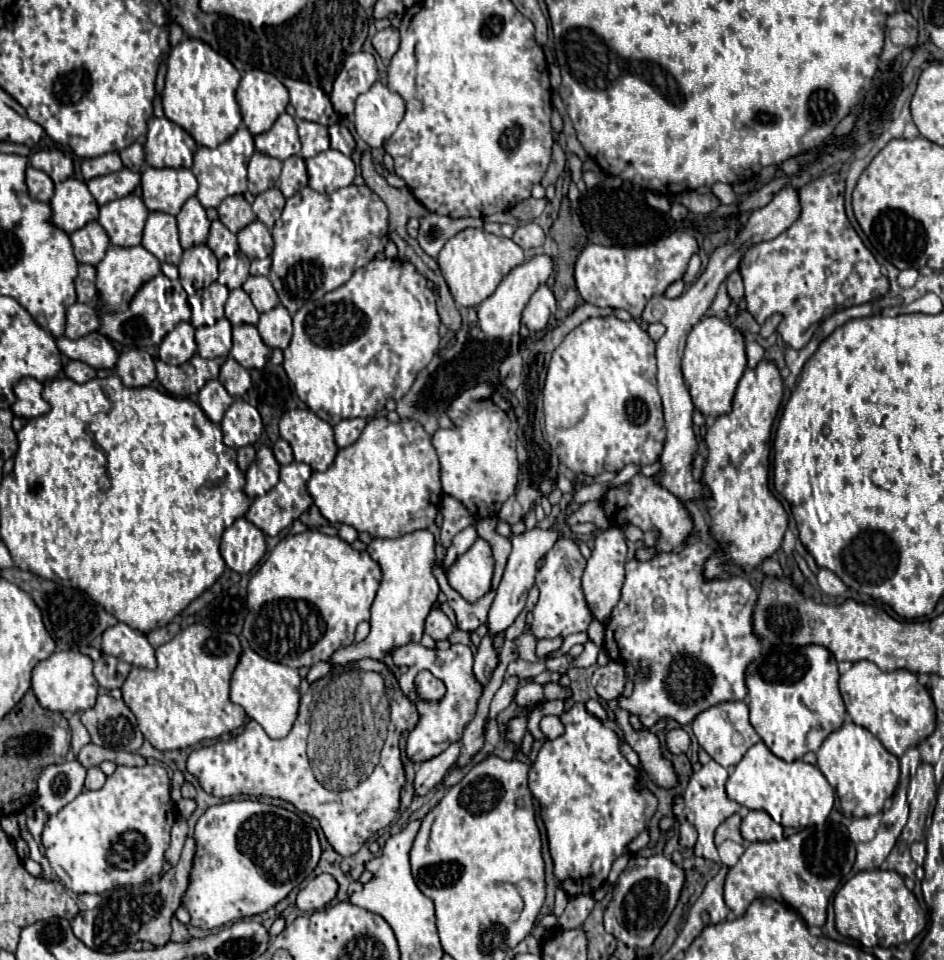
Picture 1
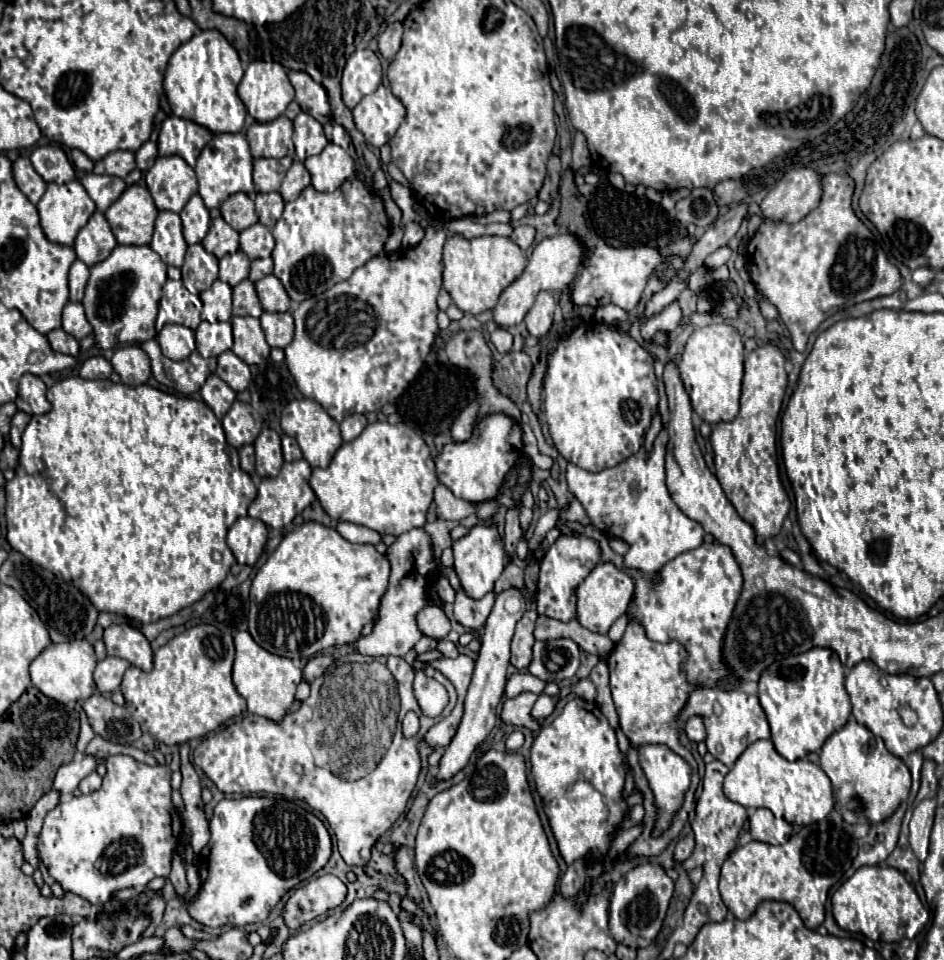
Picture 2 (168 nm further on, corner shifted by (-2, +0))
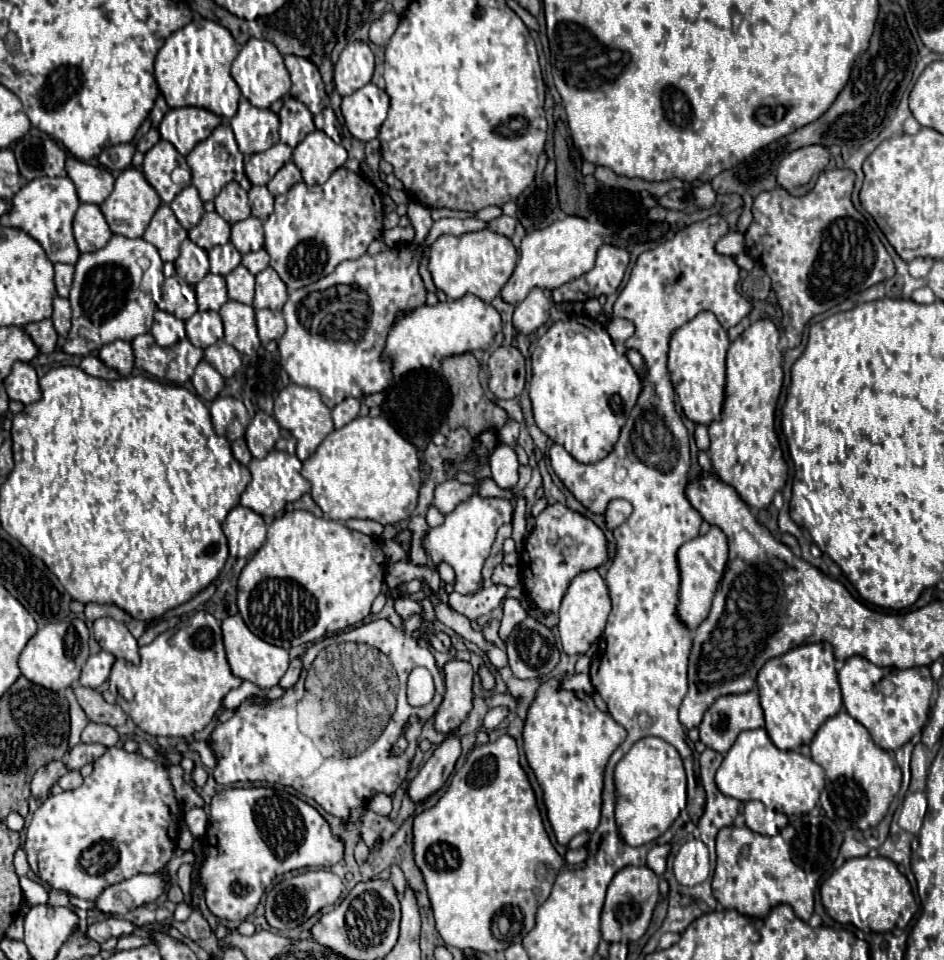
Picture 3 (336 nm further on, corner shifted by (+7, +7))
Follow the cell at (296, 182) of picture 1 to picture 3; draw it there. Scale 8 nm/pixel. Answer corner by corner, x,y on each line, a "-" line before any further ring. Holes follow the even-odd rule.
287,162
267,184
269,192
273,196
279,196
279,194
285,194
293,184
301,182
301,170
293,164
293,162

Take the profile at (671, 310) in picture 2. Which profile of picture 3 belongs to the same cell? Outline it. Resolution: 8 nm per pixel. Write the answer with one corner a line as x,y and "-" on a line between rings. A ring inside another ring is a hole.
613,318
607,324
607,332
609,332
613,342
625,342
635,332
635,326
625,318

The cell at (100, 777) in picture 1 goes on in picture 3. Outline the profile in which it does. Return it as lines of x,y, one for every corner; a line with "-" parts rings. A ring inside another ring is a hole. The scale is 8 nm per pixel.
71,770
67,772
61,780
59,780
59,786
63,790
73,790
73,788
79,788
83,784
83,776
77,772
77,770

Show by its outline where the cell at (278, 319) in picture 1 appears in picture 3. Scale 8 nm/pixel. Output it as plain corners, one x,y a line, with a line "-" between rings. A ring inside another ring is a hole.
257,310
255,318
257,318
259,338
263,344
267,344
271,340
279,340
283,336
285,318
283,318
281,310

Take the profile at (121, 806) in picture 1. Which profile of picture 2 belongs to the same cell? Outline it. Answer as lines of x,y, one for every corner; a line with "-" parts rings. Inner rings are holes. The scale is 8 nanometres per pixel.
112,755
104,763
106,775
102,779
100,791
90,795
76,795
70,801
68,799
60,801
46,815
38,841
40,859
46,865
48,873
62,885
64,891
76,893
88,899
90,903
104,903
120,889
128,887
142,889
154,877
168,877
170,863
182,833
182,823
178,825
178,817
176,817
176,833
172,827
174,817
174,803
170,797
172,771
166,765
150,767
128,755

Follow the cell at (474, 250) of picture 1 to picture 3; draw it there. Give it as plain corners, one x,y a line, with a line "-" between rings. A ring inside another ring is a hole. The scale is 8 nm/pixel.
489,228
463,236
443,234
431,244
429,252
429,272
433,276
433,282
451,300
459,300
465,294
475,294
485,304
489,304
513,274
515,264
517,250
513,242
507,236
491,232

